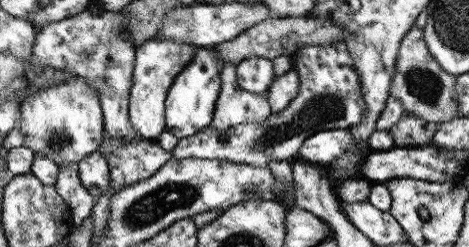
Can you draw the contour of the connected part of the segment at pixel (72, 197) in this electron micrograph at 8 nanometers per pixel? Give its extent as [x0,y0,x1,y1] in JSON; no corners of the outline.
[56,163,95,227]

